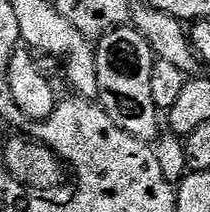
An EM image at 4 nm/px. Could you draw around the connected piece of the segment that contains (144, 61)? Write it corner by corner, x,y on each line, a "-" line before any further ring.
132,26
113,28
97,41
96,78
98,79
97,99
102,108
128,134
147,142
159,139
158,116
160,110
152,98
152,70
156,61
152,46

